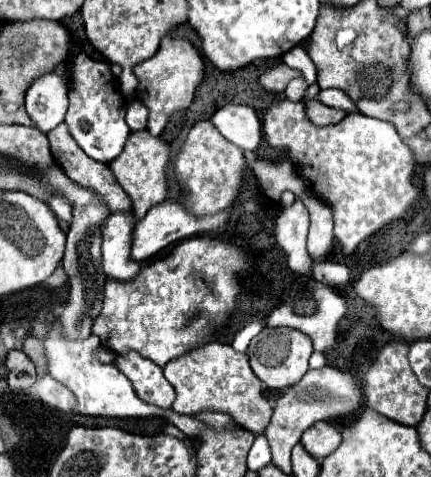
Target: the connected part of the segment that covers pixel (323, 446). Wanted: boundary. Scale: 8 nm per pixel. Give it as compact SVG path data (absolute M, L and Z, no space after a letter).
M314 423L310 429L304 431L300 443L304 445L304 449L314 455L316 459L324 459L328 453L332 453L338 445L340 445L342 437L340 431L330 425L330 423Z

